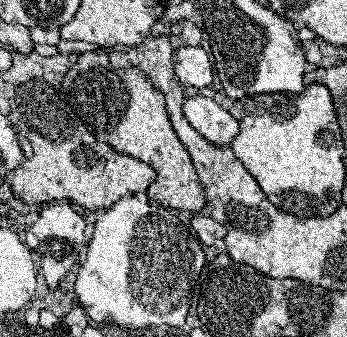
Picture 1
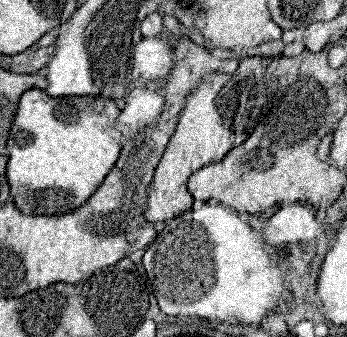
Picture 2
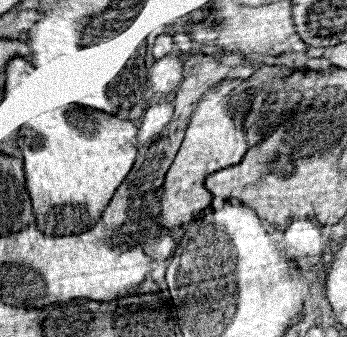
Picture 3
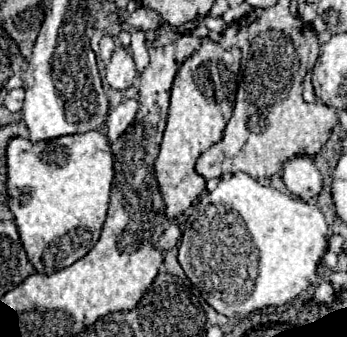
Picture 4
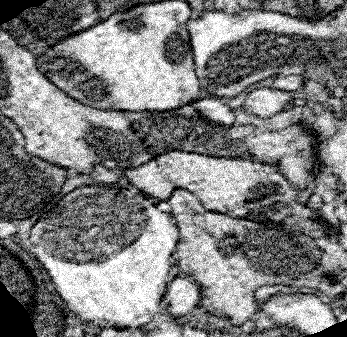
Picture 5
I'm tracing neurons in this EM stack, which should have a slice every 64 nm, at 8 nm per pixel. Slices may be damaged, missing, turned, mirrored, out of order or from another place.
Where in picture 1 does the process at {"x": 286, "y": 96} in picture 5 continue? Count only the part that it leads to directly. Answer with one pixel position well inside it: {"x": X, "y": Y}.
{"x": 193, "y": 68}

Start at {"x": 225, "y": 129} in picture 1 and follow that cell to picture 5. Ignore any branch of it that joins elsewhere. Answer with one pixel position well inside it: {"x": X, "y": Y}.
{"x": 213, "y": 108}

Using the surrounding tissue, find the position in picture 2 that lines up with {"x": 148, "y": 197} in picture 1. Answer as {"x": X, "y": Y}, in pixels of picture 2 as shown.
{"x": 192, "y": 205}

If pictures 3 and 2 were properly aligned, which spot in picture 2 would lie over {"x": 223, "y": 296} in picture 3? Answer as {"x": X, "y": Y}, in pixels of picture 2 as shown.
{"x": 201, "y": 270}

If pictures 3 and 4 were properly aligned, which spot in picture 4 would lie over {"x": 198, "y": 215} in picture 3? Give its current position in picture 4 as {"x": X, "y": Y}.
{"x": 196, "y": 200}

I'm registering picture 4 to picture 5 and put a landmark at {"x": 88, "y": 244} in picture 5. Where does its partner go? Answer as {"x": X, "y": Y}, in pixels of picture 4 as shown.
{"x": 241, "y": 262}

